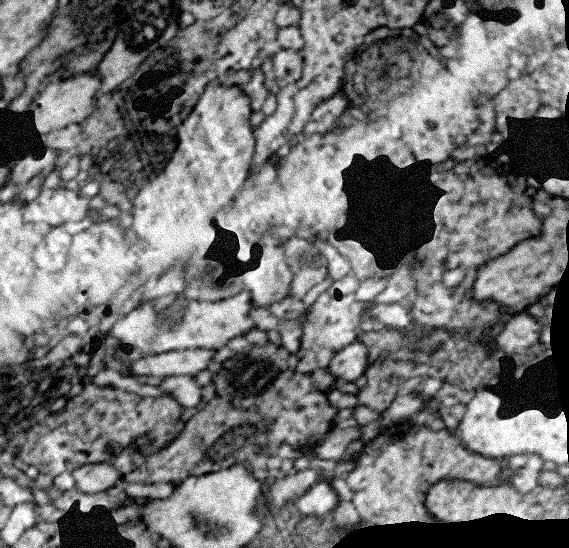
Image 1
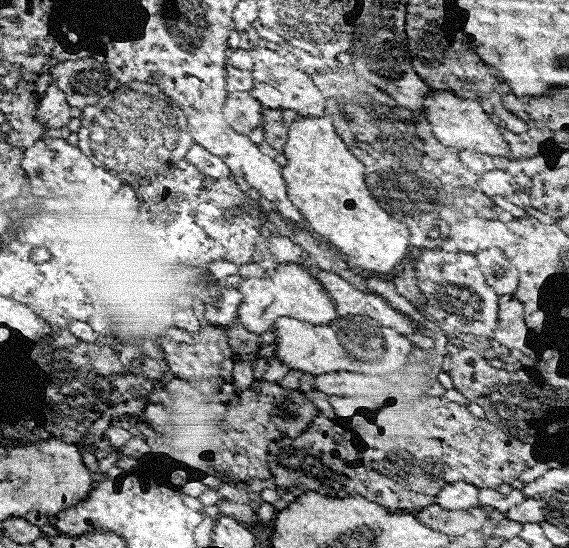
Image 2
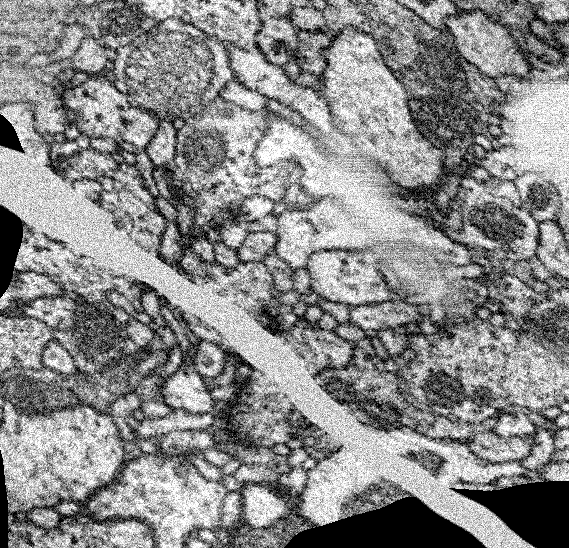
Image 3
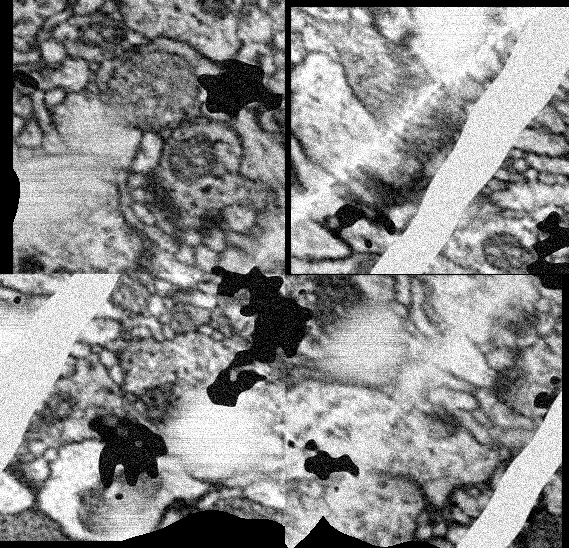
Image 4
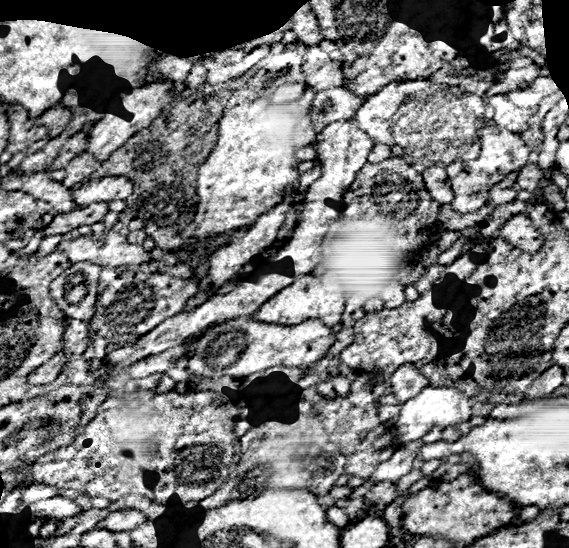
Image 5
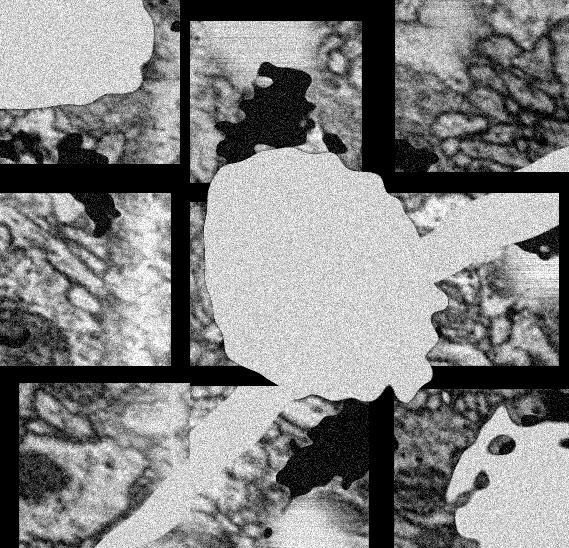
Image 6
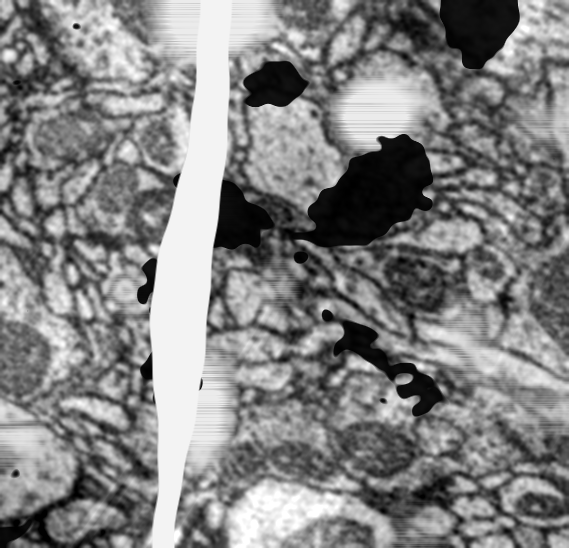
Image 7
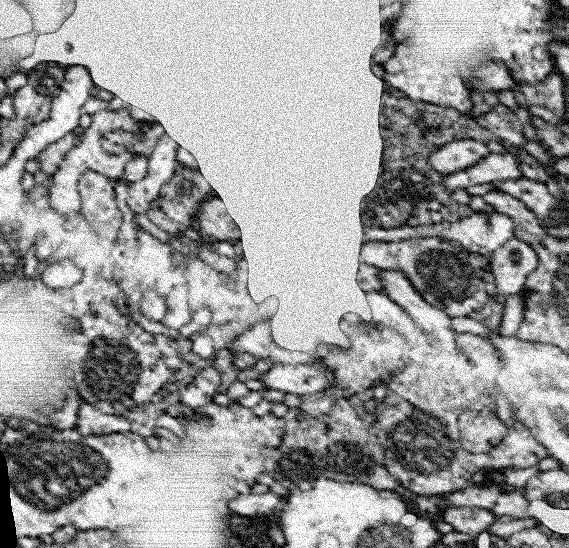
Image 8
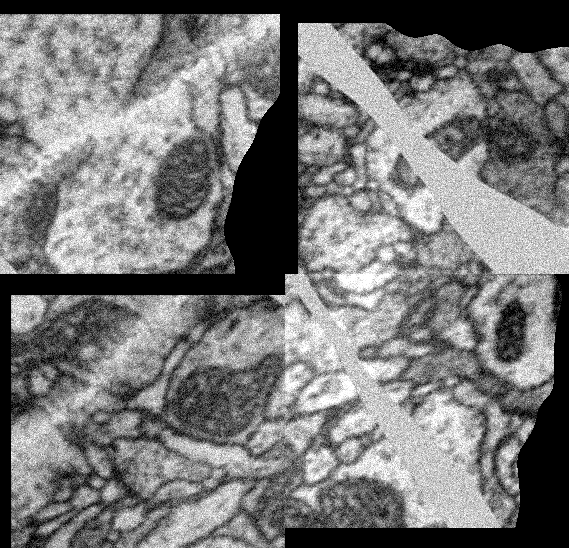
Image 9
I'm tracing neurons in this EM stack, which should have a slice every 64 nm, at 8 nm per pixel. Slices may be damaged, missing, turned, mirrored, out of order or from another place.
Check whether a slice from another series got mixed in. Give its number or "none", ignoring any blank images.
9

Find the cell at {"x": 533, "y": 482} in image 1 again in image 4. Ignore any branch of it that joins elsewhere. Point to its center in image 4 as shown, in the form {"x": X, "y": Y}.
{"x": 313, "y": 489}

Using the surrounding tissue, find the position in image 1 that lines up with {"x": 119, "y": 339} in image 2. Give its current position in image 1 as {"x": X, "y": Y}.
{"x": 413, "y": 292}

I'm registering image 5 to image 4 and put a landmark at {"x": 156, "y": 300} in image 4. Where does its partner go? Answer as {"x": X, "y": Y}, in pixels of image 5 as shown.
{"x": 192, "y": 365}

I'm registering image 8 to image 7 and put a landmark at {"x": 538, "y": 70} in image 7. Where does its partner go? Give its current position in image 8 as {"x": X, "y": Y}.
{"x": 549, "y": 60}

